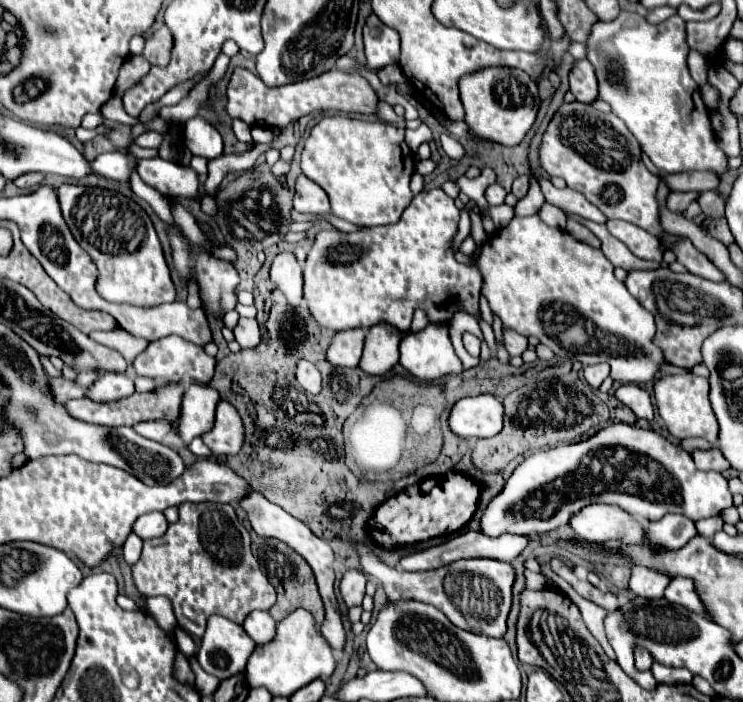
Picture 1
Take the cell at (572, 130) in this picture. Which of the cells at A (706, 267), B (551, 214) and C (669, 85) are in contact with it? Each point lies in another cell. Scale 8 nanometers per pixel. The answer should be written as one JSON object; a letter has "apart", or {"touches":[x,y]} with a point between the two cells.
{"A":{"touches":[676,243]},"B":"apart","C":{"touches":[629,130]}}

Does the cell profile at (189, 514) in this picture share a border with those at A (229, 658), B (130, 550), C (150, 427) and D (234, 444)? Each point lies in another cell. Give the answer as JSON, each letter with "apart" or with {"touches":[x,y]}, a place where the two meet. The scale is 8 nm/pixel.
{"A":{"touches":[223,617]},"B":{"touches":[140,553]},"C":"apart","D":"apart"}

